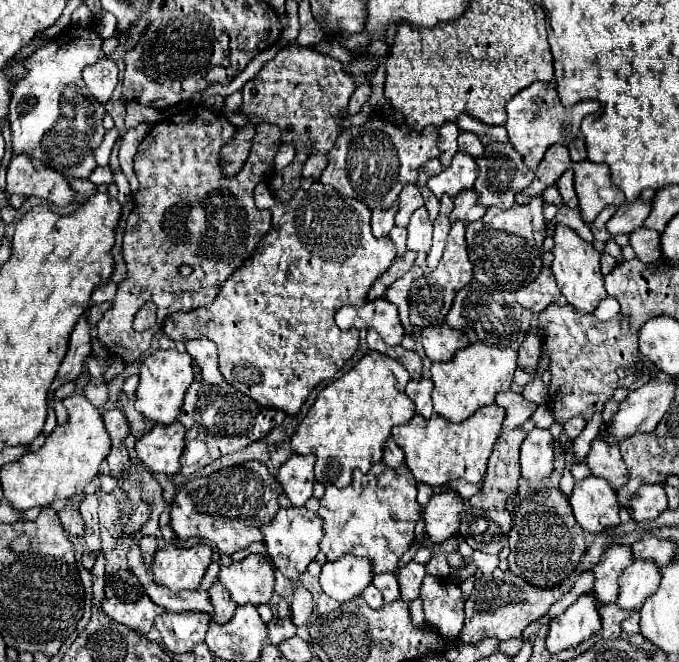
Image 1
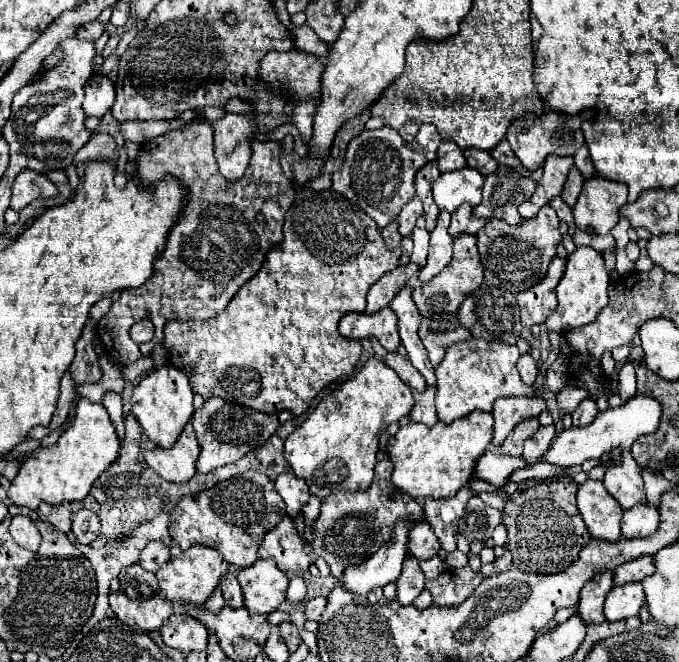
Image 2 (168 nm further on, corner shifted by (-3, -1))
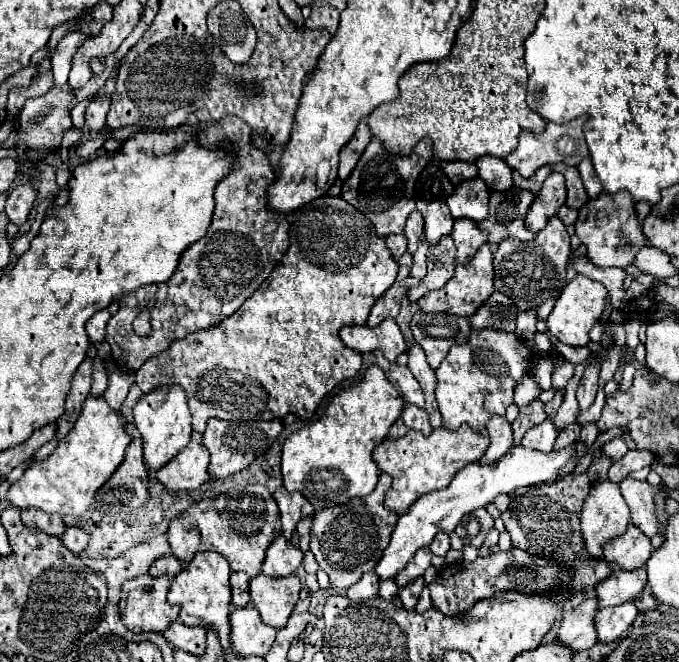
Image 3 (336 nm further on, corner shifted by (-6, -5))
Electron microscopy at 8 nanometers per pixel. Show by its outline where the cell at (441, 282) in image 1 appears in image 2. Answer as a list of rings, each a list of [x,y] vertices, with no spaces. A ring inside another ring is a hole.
[[[463,233],[463,235],[457,235],[453,241],[453,259],[449,261],[449,265],[431,281],[417,287],[413,291],[413,301],[423,317],[439,315],[439,313],[453,313],[459,309],[461,301],[481,285],[481,281],[483,281],[483,267],[477,253],[477,239],[475,235]]]

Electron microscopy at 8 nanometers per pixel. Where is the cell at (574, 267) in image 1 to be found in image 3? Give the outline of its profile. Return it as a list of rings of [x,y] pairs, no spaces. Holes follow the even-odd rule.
[[[576,275],[562,291],[562,295],[558,297],[552,313],[546,319],[548,331],[562,343],[570,345],[570,347],[588,347],[590,343],[590,329],[600,321],[602,311],[604,311],[604,299],[606,299],[608,291],[602,283],[594,283],[592,279],[584,277],[584,275]]]

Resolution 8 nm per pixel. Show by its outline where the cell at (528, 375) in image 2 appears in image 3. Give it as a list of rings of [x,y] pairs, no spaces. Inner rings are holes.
[[[528,373],[528,375],[516,385],[516,389],[514,389],[514,405],[524,407],[524,405],[528,405],[532,399],[536,399],[540,393],[542,393],[542,389],[538,387],[534,375]]]

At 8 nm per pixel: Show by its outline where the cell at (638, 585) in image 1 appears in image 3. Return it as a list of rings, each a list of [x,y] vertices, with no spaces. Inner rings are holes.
[[[632,601],[622,603],[620,607],[608,607],[604,611],[598,611],[598,615],[594,617],[598,643],[616,641],[632,625],[636,615],[638,615],[638,611]]]

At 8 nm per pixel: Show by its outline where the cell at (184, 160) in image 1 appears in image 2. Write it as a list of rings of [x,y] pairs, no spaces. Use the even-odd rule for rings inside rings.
[[[191,121],[183,129],[171,129],[151,141],[145,143],[139,151],[137,159],[137,169],[141,175],[143,185],[149,189],[163,181],[167,175],[175,177],[181,183],[181,189],[185,189],[185,207],[181,209],[175,225],[169,231],[169,239],[163,247],[163,251],[157,255],[153,261],[153,275],[145,281],[145,285],[137,289],[123,289],[119,299],[111,305],[109,313],[103,315],[97,323],[97,335],[101,337],[109,357],[117,365],[129,365],[135,363],[139,357],[151,355],[153,347],[163,341],[163,327],[169,319],[179,319],[179,321],[189,321],[189,319],[211,319],[213,315],[221,313],[227,303],[233,299],[233,295],[239,291],[239,287],[249,281],[259,269],[261,263],[267,255],[267,251],[281,241],[283,233],[283,217],[289,205],[293,203],[295,197],[295,187],[293,183],[285,177],[281,165],[279,165],[279,153],[281,153],[281,143],[279,141],[259,141],[255,139],[251,146],[253,159],[249,162],[251,167],[247,167],[245,175],[237,183],[229,183],[227,179],[221,179],[221,173],[217,171],[217,163],[214,156],[214,131],[209,121]],[[263,213],[265,215],[265,225],[257,225],[255,215]],[[149,317],[155,325],[155,337],[149,343],[135,343],[129,337],[129,329],[133,323]]]

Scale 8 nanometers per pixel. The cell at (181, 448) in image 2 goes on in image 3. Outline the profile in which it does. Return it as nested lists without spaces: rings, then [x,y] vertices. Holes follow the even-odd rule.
[[[192,433],[190,445],[186,445],[170,463],[166,463],[156,473],[156,479],[168,491],[194,491],[210,479],[208,461],[210,455],[202,445],[202,435]]]

